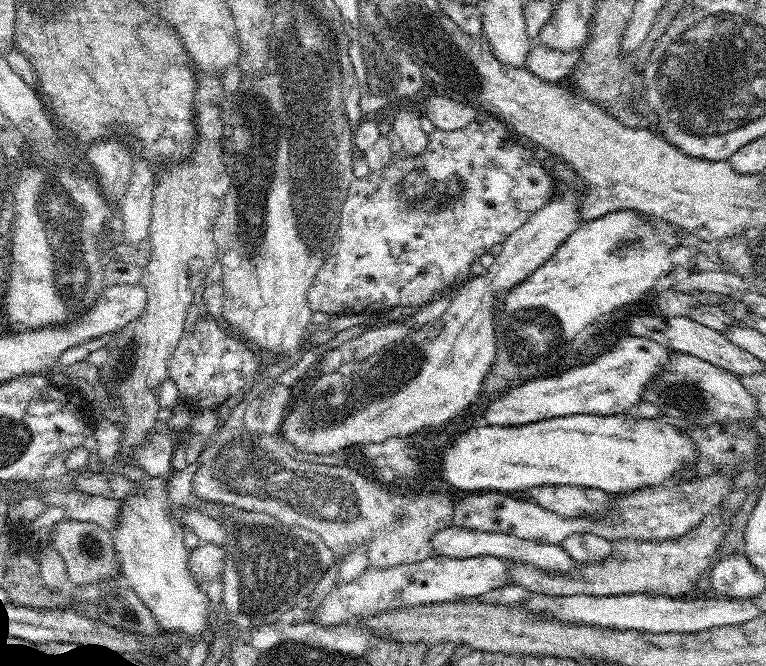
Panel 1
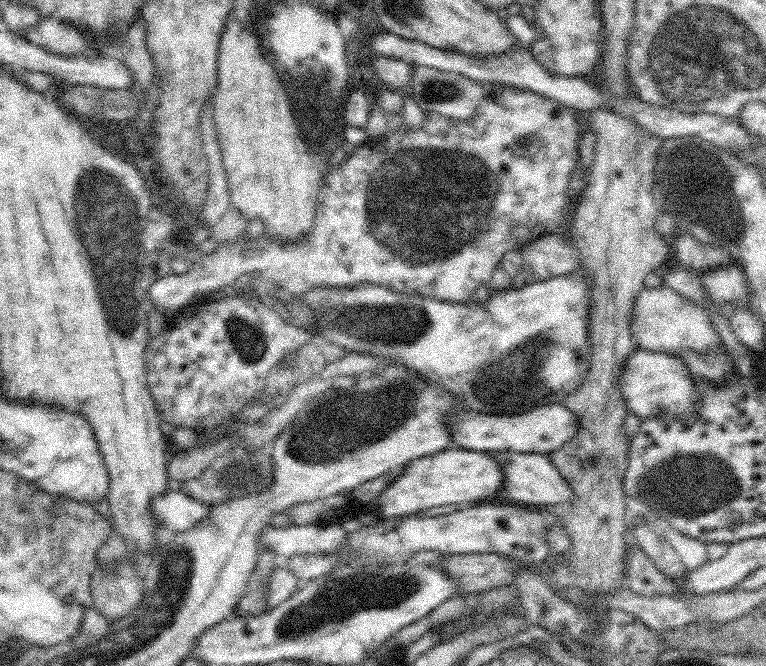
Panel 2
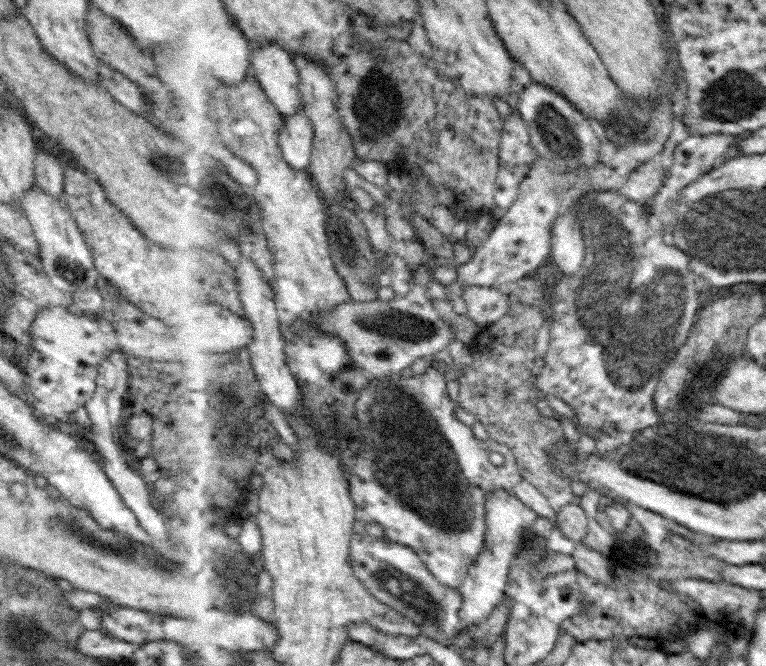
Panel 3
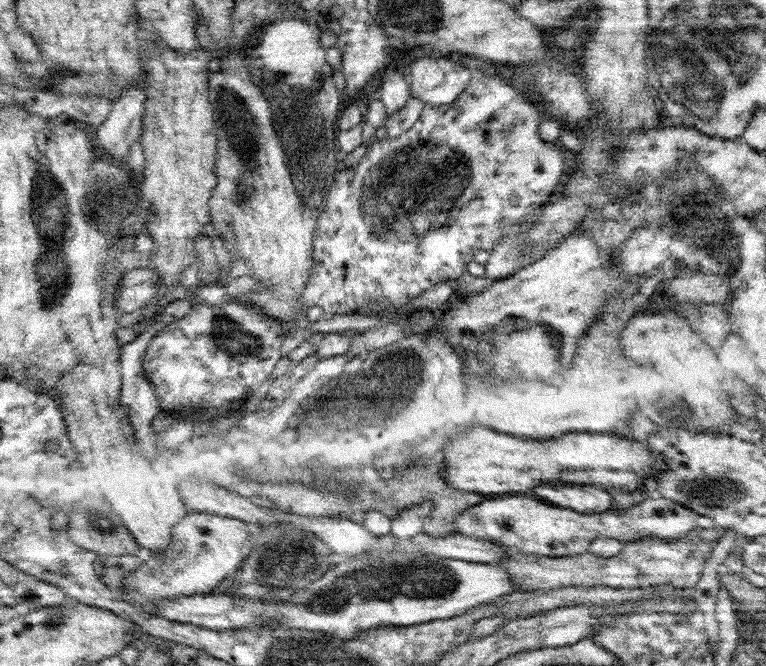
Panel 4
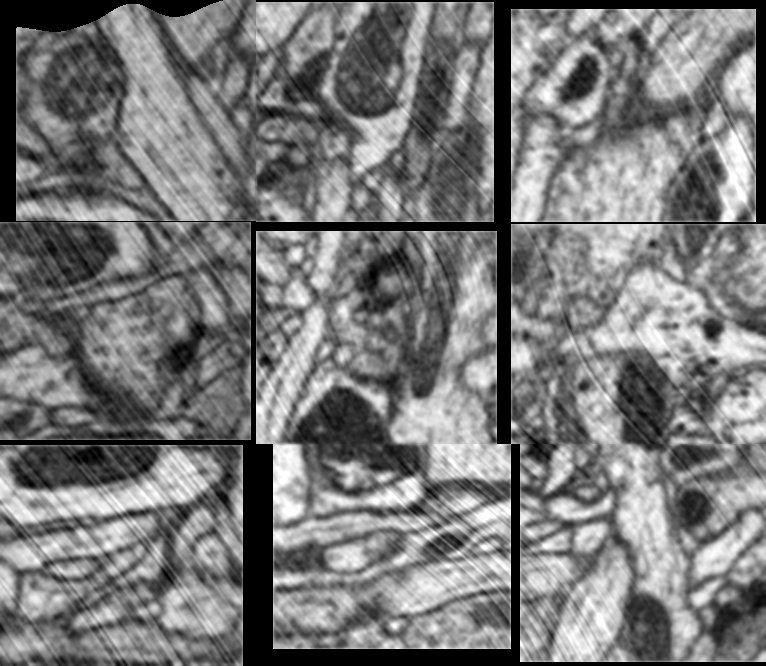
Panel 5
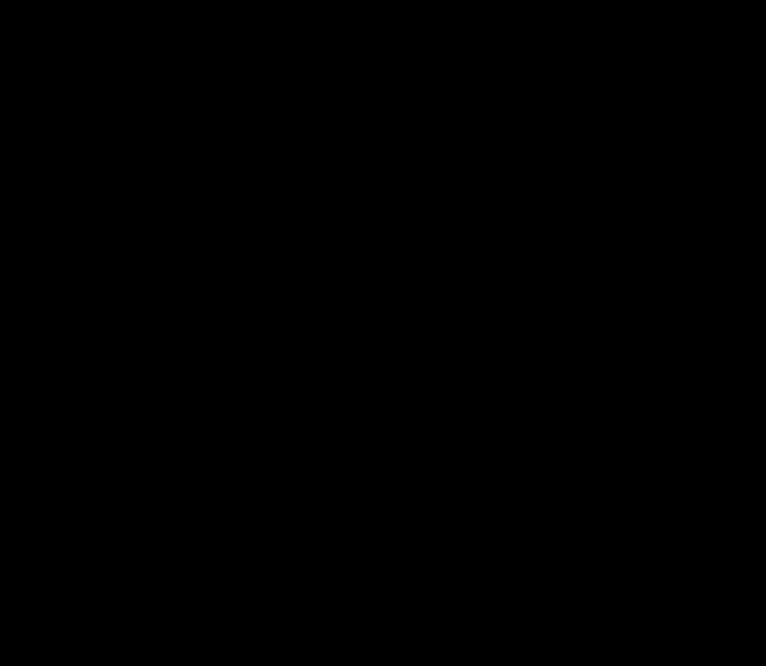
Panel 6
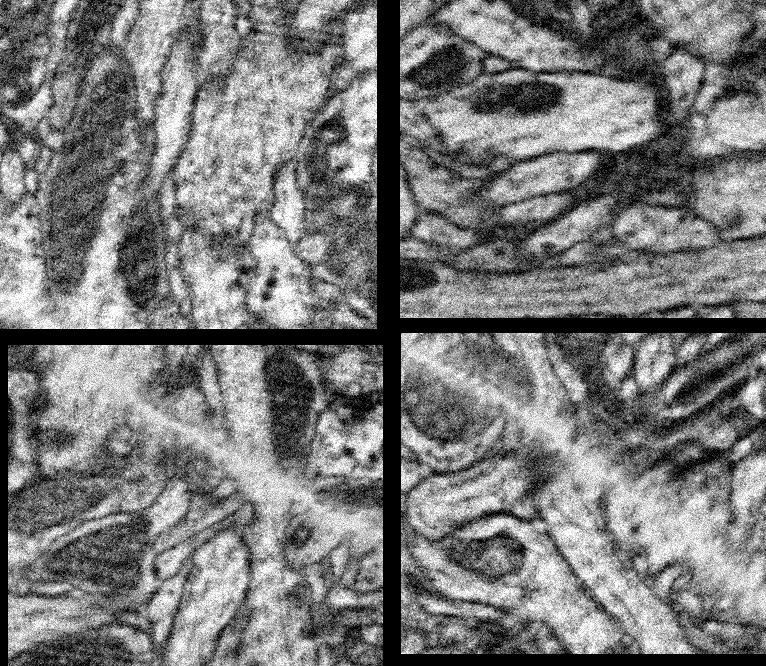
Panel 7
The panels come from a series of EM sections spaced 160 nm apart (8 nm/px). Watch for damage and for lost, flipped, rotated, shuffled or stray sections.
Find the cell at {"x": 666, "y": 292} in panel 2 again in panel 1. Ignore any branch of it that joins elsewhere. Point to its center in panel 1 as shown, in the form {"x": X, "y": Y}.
{"x": 681, "y": 333}

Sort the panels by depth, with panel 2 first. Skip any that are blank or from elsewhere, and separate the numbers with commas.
2, 4, 1, 7, 5, 3

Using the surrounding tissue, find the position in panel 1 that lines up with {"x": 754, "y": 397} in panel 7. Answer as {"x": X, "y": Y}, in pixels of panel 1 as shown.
{"x": 419, "y": 89}

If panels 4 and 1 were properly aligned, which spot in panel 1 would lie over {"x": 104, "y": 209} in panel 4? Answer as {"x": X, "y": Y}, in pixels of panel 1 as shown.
{"x": 115, "y": 211}

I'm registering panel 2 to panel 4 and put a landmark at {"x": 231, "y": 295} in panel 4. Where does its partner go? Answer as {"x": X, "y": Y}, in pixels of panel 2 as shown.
{"x": 233, "y": 299}

